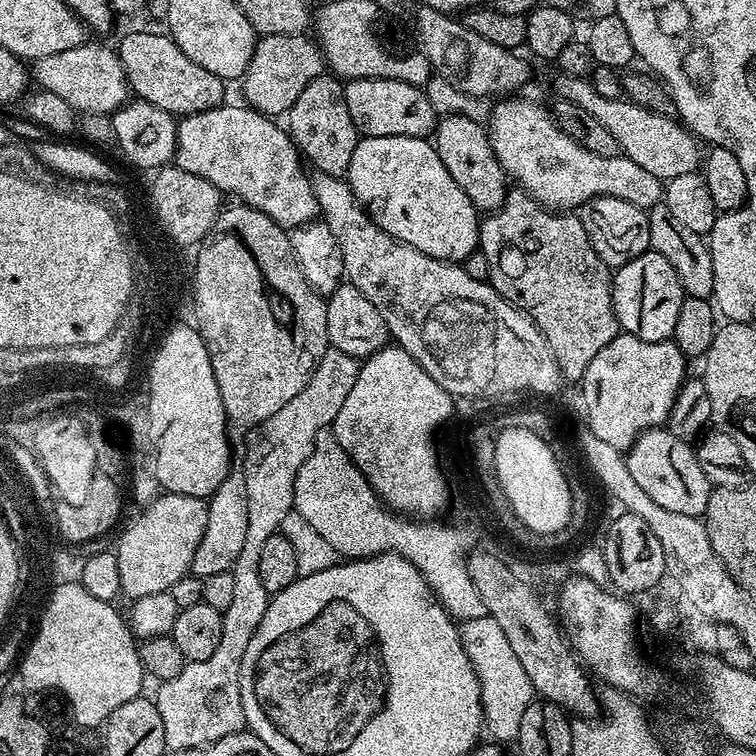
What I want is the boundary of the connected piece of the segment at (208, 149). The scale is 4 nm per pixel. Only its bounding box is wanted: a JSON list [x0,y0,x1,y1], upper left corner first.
[175,102,319,230]

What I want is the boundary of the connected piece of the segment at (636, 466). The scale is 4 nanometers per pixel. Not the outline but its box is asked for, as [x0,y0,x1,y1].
[626,427,714,517]

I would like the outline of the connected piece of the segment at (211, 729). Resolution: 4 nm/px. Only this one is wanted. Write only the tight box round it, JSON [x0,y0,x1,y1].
[154,347,361,750]

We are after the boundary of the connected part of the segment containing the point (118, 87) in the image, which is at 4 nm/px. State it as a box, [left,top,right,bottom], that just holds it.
[30,42,130,116]

